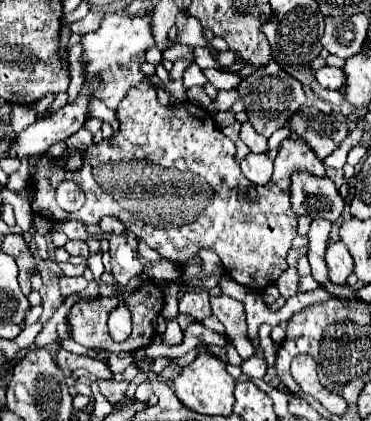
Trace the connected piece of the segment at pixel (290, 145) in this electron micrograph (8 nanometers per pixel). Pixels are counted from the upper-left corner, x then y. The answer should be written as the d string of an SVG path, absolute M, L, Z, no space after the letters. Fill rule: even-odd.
M143 82L131 88L129 96L119 102L115 114L119 120L119 130L111 134L109 140L101 140L99 144L83 150L83 166L79 170L67 172L45 154L33 168L29 168L31 186L35 186L35 196L31 202L33 212L53 222L79 220L85 224L99 224L103 216L115 216L125 224L129 232L133 232L139 240L145 240L151 248L155 248L163 258L171 262L185 262L187 258L197 256L201 248L213 248L225 264L227 276L235 282L255 292L263 292L267 286L275 284L277 278L289 268L287 252L293 238L297 236L297 216L291 212L291 202L287 196L291 172L303 166L303 160L311 160L311 174L323 176L325 166L315 150L301 138L283 140L274 161L273 178L267 186L255 188L239 172L233 142L219 132L211 114L199 108L199 104L185 100L177 102L177 106L163 106L157 98L157 90L151 84ZM63 178L77 182L87 194L87 202L79 212L69 214L55 204L55 188L59 182L63 182Z

